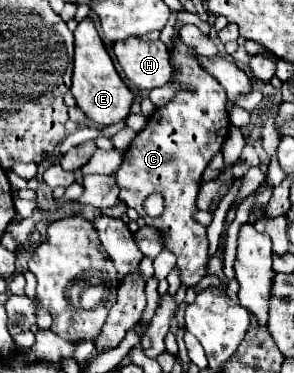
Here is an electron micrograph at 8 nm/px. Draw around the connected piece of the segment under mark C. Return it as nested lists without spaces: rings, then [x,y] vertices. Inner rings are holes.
[[[176,48],[172,52],[172,64],[178,70],[174,80],[190,84],[196,92],[178,92],[166,106],[154,110],[146,128],[136,134],[130,148],[124,152],[120,168],[112,174],[120,194],[118,198],[138,212],[147,226],[160,232],[162,244],[176,256],[176,268],[184,286],[196,286],[208,266],[208,238],[206,228],[192,218],[196,210],[196,194],[202,182],[202,170],[210,158],[222,148],[228,136],[228,112],[226,92],[216,78],[212,78],[192,56],[192,50]],[[152,192],[160,192],[164,198],[164,212],[152,218],[144,212],[142,202]]]

